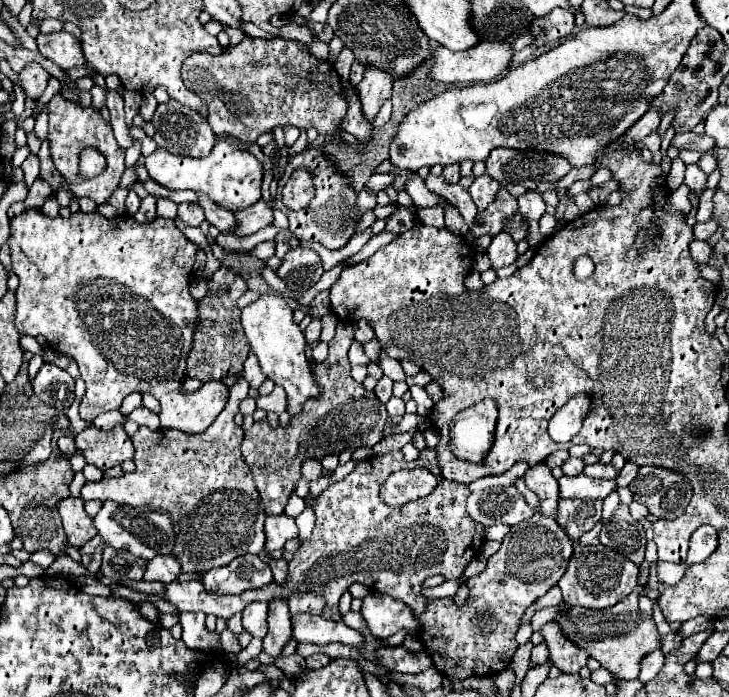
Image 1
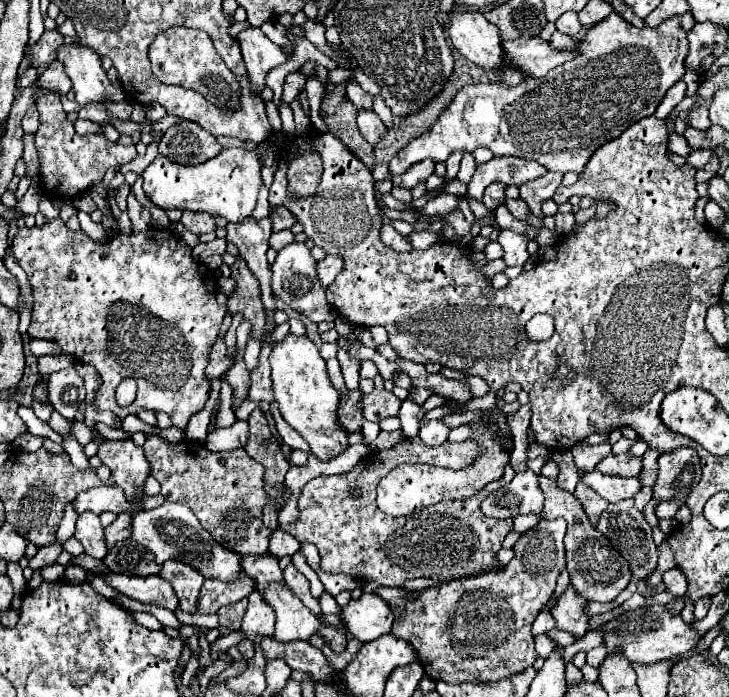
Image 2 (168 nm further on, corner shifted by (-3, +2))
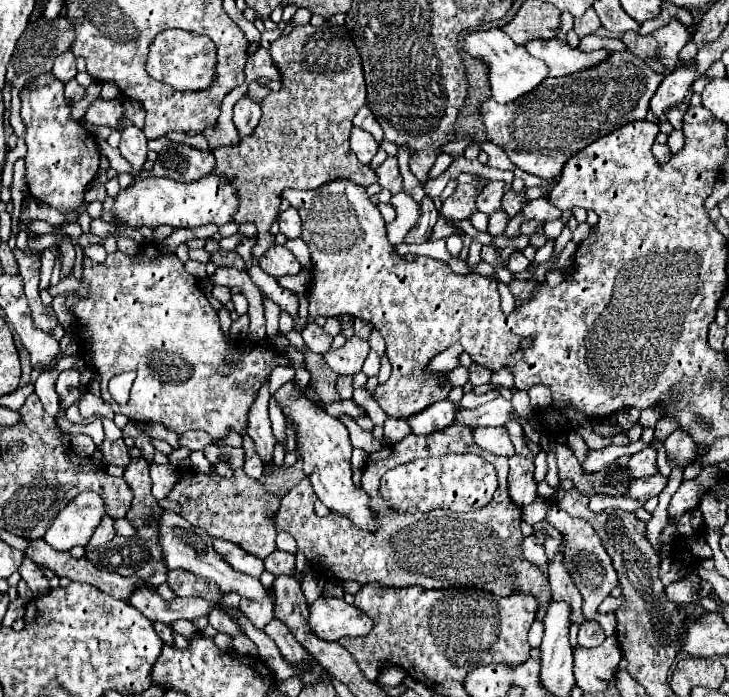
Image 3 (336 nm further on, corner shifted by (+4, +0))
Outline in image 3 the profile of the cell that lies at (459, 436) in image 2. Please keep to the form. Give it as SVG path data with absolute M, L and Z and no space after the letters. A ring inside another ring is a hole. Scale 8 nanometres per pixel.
M473 427L473 439L475 443L493 453L493 455L503 455L503 457L513 457L513 443L503 427Z

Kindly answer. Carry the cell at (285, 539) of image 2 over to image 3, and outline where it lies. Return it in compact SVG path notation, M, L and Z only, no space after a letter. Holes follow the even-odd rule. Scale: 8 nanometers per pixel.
M275 549L271 555L265 557L265 569L271 571L275 577L279 577L281 573L291 575L293 567L295 567L295 557L281 549Z

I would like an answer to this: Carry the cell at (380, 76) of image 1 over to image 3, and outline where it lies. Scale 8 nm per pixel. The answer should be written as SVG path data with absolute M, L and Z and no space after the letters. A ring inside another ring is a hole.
M353 127L351 129L351 149L355 151L357 159L367 165L373 159L373 155L377 153L379 143L373 139L373 135L369 131Z

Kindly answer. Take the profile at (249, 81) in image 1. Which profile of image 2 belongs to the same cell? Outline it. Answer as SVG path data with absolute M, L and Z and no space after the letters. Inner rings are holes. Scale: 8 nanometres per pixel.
M172 27L156 35L148 49L152 73L166 85L180 85L202 93L210 103L222 109L236 109L240 97L240 83L234 73L226 67L222 57L216 53L210 35L200 29Z

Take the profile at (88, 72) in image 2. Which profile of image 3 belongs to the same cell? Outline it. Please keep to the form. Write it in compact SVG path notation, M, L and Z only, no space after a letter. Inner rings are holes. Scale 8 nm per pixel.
M97 99L87 107L85 113L85 121L93 123L93 125L111 125L113 129L117 129L117 123L123 115L123 105L119 99L115 101L105 101L105 99Z

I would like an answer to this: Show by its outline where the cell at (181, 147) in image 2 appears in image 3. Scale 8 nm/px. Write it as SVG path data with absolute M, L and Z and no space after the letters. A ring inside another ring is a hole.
M177 143L169 151L159 151L151 175L169 177L177 181L197 181L213 169L215 157L211 151L199 151L191 145Z

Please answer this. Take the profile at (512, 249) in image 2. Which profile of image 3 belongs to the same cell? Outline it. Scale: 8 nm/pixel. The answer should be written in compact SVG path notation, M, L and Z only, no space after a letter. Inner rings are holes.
M515 251L515 253L511 253L511 257L509 257L509 263L507 263L507 267L509 267L509 271L511 271L511 273L525 271L529 265L531 265L531 263L525 259L525 255L523 255L521 251Z

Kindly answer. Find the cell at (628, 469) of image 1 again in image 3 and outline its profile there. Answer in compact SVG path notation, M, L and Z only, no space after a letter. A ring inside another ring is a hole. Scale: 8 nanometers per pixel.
M663 417L663 419L659 419L657 425L655 425L653 441L655 441L655 443L663 443L663 439L665 439L667 435L671 435L675 429L677 429L677 423L675 423L671 417Z

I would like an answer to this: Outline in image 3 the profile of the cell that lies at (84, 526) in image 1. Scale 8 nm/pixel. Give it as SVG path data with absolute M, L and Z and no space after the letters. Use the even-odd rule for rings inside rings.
M105 515L105 519L97 525L97 529L93 531L89 543L85 545L85 551L93 551L93 549L99 549L103 547L107 541L111 541L115 537L115 529L113 529L113 519L109 515Z

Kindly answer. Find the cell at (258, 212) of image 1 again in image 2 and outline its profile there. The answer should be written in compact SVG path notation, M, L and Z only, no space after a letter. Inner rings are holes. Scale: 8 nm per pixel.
M278 207L274 213L270 213L270 219L272 219L274 231L290 229L290 227L296 223L296 217L294 217L288 209L284 209L284 207Z

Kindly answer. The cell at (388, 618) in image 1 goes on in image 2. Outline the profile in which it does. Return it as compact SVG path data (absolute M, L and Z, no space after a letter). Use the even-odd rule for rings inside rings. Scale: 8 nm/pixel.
M364 593L360 599L350 599L338 615L344 619L346 631L362 643L390 633L394 621L390 605L374 593Z

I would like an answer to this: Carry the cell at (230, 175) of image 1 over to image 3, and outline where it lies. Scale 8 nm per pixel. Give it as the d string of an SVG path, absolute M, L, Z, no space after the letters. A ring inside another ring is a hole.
M209 173L209 177L205 175L203 179L193 183L179 183L165 177L145 177L143 181L137 181L127 189L121 189L119 195L115 197L117 221L133 229L141 225L147 225L151 229L159 225L171 227L199 227L205 223L225 225L233 221L237 207L239 207L237 189L227 177L221 177L217 173Z

